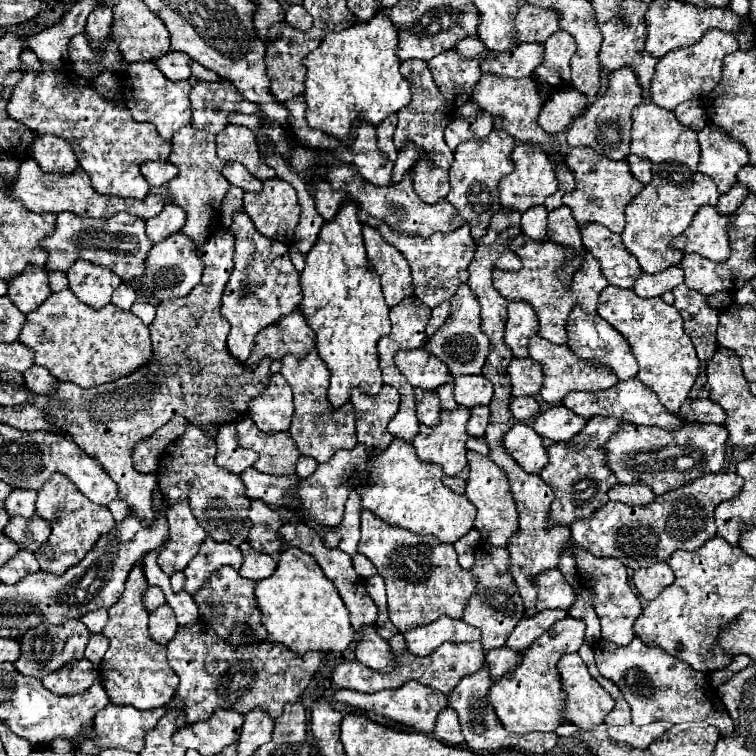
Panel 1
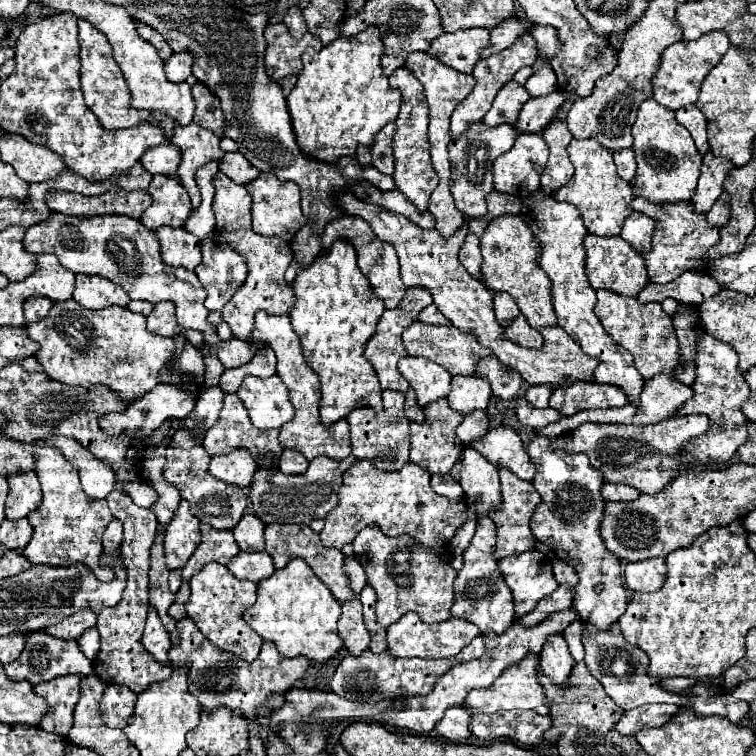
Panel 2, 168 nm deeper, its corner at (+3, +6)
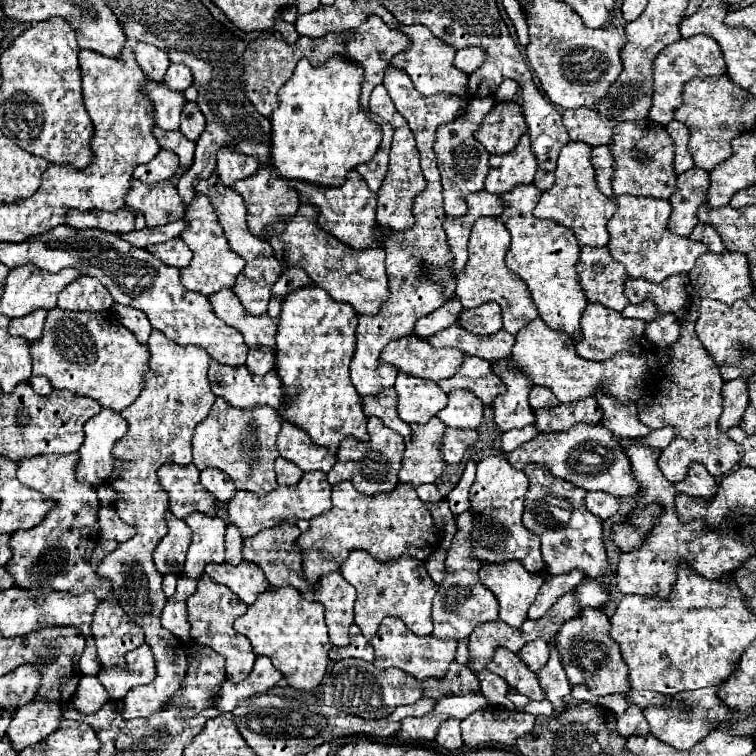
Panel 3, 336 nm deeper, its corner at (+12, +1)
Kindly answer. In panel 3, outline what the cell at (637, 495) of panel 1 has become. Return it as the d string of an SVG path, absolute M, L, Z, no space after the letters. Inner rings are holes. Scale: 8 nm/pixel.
M592 491L592 493L586 495L584 501L586 501L588 511L590 511L592 515L600 517L602 521L608 519L608 517L612 517L612 515L620 509L620 505L622 505L620 499L616 499L614 495L608 495L608 493L604 493L604 491Z

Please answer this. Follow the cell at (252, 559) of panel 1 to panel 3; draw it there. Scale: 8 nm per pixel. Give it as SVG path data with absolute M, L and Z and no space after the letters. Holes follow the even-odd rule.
M242 561L240 565L230 563L210 563L204 573L212 577L216 583L226 585L234 591L246 605L254 603L258 593L268 589L268 581L260 567L252 561Z

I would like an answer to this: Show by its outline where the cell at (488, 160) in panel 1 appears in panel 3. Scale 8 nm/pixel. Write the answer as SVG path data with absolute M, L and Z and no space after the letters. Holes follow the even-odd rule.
M470 99L464 115L460 115L458 119L454 119L450 123L440 125L436 131L434 151L436 151L436 161L438 161L442 187L444 187L444 209L446 209L446 215L452 219L466 215L466 211L468 211L466 209L466 195L484 189L484 177L488 173L490 153L474 137L474 133L476 133L476 127L482 123L484 115L488 115L488 111L494 105L496 105L494 99Z

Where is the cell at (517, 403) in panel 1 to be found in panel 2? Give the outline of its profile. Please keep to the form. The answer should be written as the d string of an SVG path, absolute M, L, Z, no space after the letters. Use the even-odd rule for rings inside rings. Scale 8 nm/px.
M539 384L539 386L531 386L525 394L527 402L533 404L535 408L547 408L549 406L549 398L553 394L555 386L553 384Z

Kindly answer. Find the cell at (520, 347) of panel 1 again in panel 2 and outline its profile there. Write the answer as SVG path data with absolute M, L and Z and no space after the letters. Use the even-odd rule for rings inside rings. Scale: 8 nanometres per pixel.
M495 292L493 302L495 302L495 318L503 328L509 326L509 322L519 316L519 308L517 308L517 304L513 302L513 298L509 294Z

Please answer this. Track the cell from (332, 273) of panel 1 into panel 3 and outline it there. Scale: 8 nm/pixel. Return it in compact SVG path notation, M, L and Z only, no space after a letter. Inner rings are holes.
M316 285L300 287L286 295L276 333L276 369L290 395L290 407L278 413L302 427L316 445L336 453L344 435L368 439L362 397L350 383L348 367L356 347L358 313L350 303L336 303Z

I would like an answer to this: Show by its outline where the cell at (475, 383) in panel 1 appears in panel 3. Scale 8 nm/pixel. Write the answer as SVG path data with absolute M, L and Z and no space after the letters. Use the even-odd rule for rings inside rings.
M452 391L452 395L448 395L448 405L438 413L438 419L446 427L478 429L482 409L484 405L476 399L476 395L472 395L472 391Z

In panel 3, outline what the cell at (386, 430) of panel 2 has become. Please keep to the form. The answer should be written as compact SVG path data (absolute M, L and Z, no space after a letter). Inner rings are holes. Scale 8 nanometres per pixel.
M370 417L368 419L368 433L370 439L368 441L358 441L352 439L348 435L348 439L342 439L340 447L338 447L338 461L332 467L332 471L328 473L328 483L340 483L340 481L354 481L358 479L358 483L366 483L372 485L374 491L366 491L366 493L384 493L384 491L392 491L398 483L398 469L400 469L400 461L402 461L402 453L404 453L404 439L384 427L380 423L380 419Z

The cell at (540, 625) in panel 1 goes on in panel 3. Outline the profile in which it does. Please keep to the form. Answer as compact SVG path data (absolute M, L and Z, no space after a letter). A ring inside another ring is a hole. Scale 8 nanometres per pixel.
M570 571L568 575L558 575L552 579L546 579L544 585L540 587L540 595L536 597L536 601L532 603L528 617L530 619L540 619L550 607L552 603L556 603L556 599L560 599L560 595L566 595L568 591L574 591L576 585L582 581L582 573L580 571Z

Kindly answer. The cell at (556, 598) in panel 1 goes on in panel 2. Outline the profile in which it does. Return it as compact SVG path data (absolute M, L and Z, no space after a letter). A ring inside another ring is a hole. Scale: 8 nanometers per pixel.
M527 550L517 556L507 556L497 564L499 572L513 592L515 618L529 614L541 598L553 594L553 590L559 586L553 578L549 558L539 550Z

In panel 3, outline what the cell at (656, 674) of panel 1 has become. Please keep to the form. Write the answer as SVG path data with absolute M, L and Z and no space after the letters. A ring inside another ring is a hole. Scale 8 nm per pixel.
M586 607L578 617L566 621L556 635L556 645L560 661L572 685L586 685L596 699L628 691L628 667L624 667L624 659L620 659L620 649L616 647L616 643L612 643L610 619L604 615L604 611Z

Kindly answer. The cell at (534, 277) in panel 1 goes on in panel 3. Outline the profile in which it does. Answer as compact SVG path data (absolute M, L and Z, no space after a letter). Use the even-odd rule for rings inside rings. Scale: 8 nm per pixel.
M480 217L470 235L468 243L468 263L466 267L458 273L458 299L462 307L478 307L486 301L496 301L502 307L502 319L504 319L504 329L512 335L516 335L524 325L528 325L532 319L538 317L538 311L532 303L532 293L528 287L524 287L524 281L518 275L512 275L508 271L508 265L504 263L506 253L510 247L510 235L508 229L504 227L504 221L500 217Z

